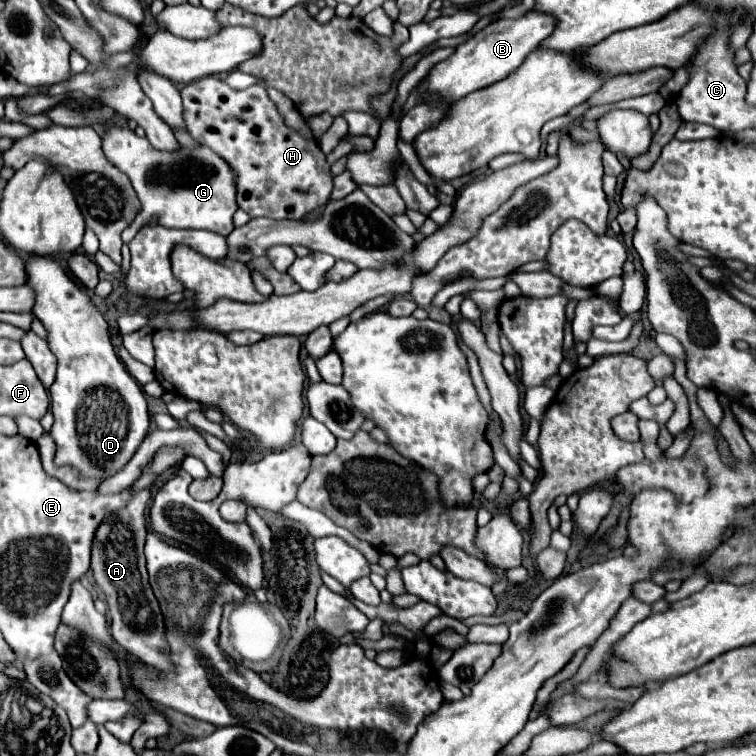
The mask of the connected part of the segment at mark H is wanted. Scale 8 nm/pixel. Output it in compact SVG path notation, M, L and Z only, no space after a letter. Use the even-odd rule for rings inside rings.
M207 76L187 84L181 90L181 98L187 132L201 146L217 150L217 154L223 156L225 162L235 170L237 206L245 210L251 218L267 216L275 220L301 220L313 210L327 204L333 190L333 176L325 160L325 154L321 152L315 138L305 138L285 124L285 118L279 114L275 102L267 96L267 90L261 84L249 86L247 90L233 90L225 80L217 76Z

